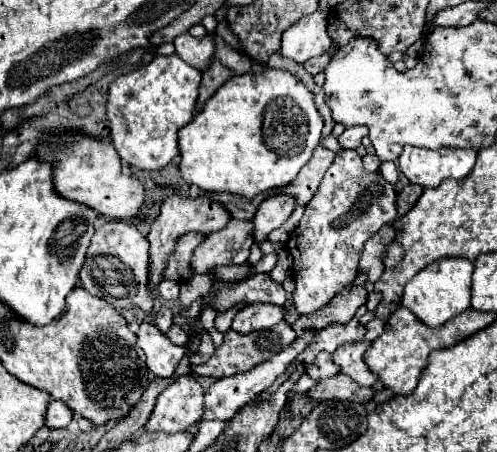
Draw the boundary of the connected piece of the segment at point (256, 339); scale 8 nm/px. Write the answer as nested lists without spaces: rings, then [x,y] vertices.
[[[282,321],[282,323],[278,323],[278,325],[270,327],[270,329],[262,329],[258,333],[248,333],[248,335],[242,335],[242,333],[236,333],[236,331],[228,329],[224,333],[222,345],[214,351],[214,355],[204,365],[190,365],[190,369],[192,369],[192,373],[198,373],[202,377],[214,377],[214,379],[222,379],[222,377],[230,377],[230,375],[236,375],[236,373],[244,373],[244,371],[260,365],[262,361],[274,357],[274,353],[280,353],[294,339],[296,339],[296,333],[286,321]]]

